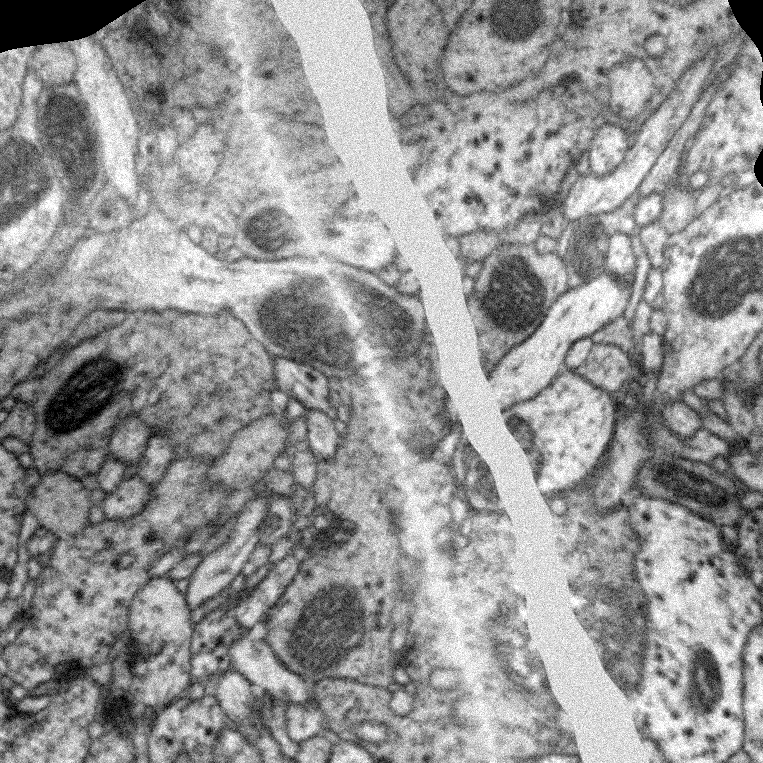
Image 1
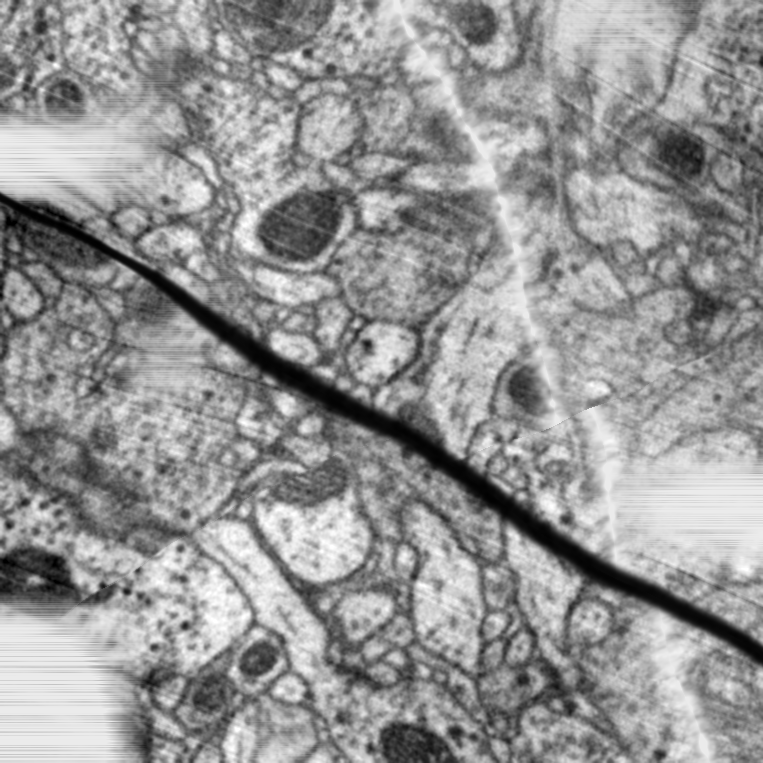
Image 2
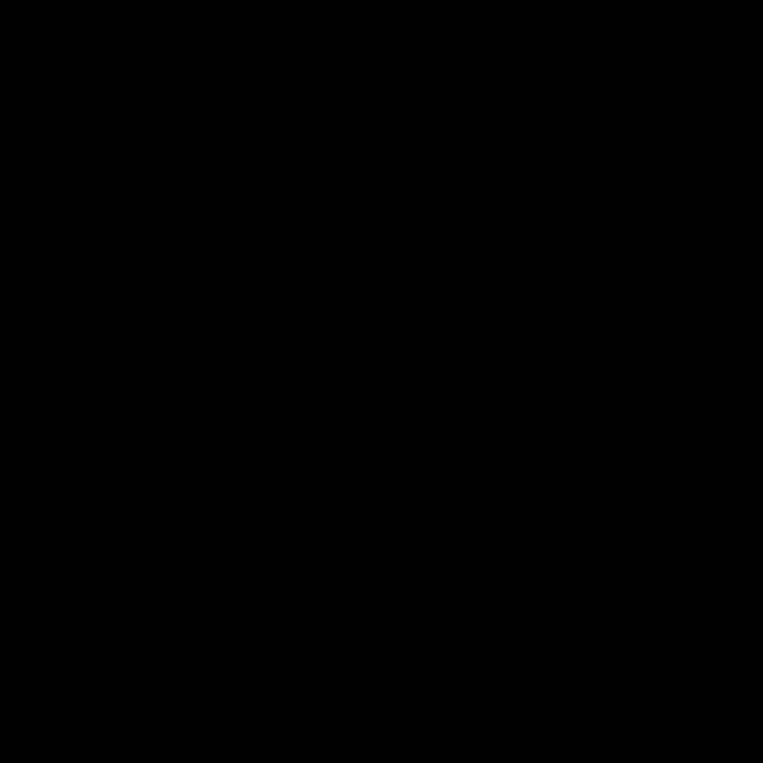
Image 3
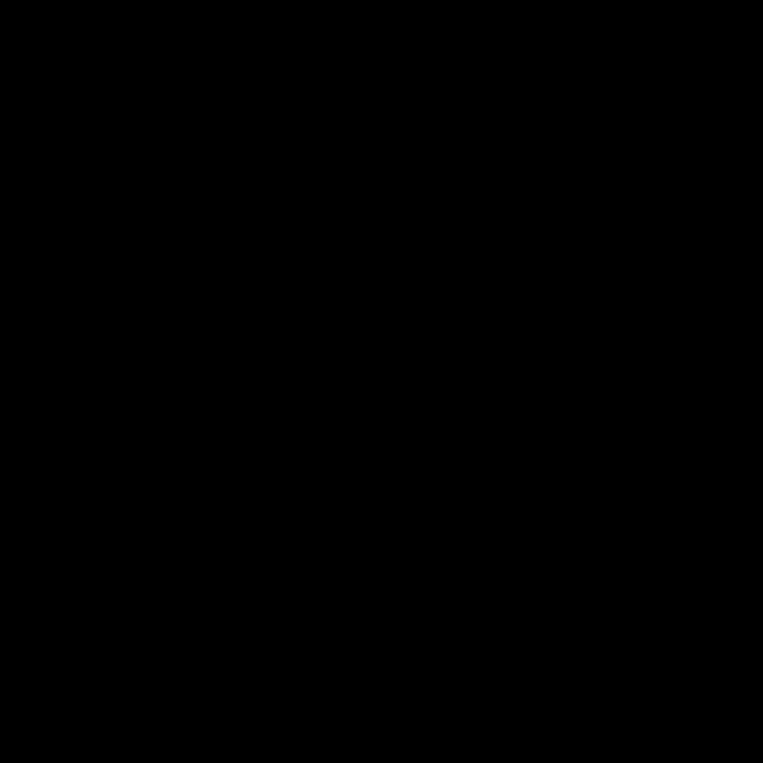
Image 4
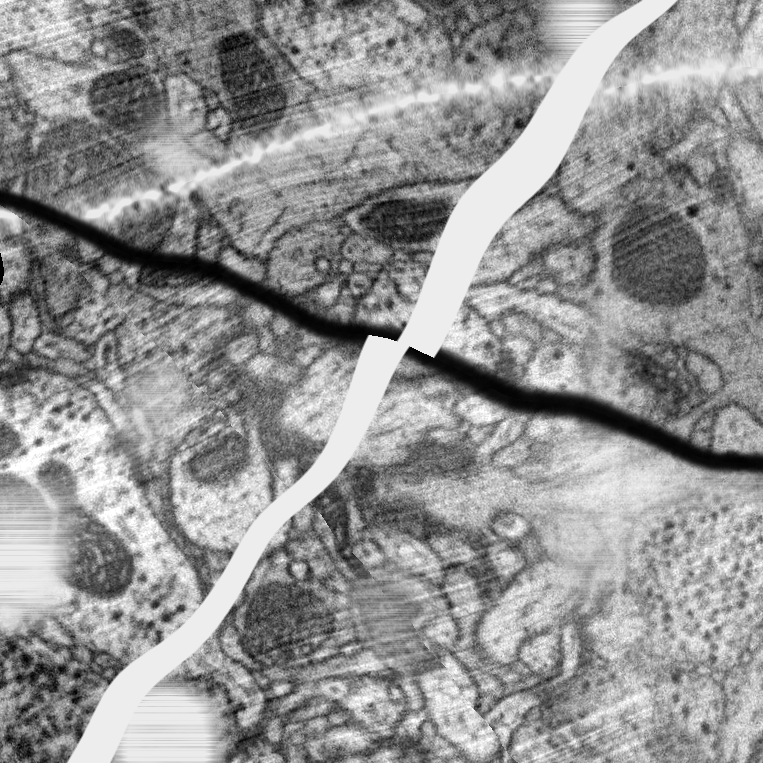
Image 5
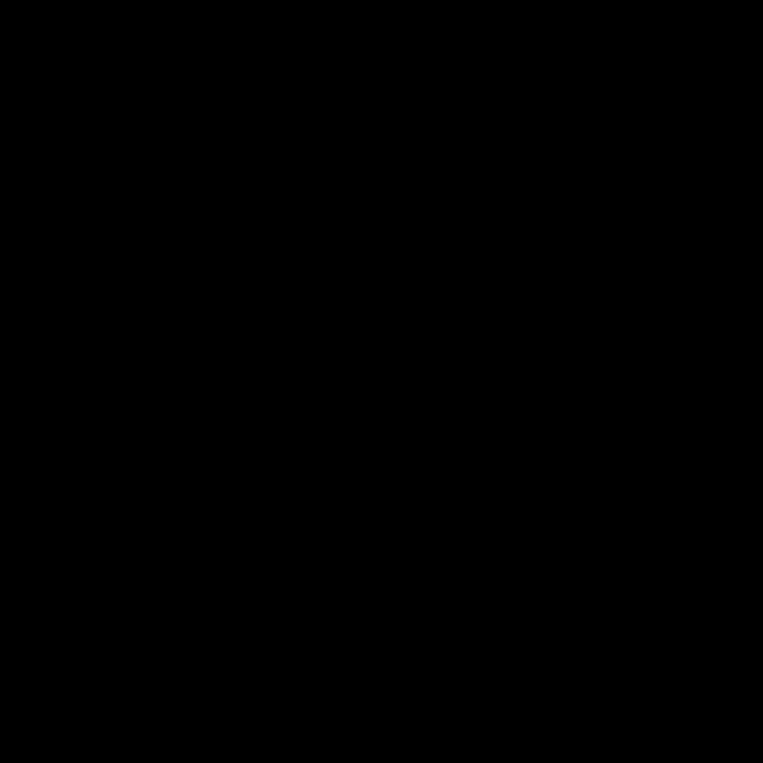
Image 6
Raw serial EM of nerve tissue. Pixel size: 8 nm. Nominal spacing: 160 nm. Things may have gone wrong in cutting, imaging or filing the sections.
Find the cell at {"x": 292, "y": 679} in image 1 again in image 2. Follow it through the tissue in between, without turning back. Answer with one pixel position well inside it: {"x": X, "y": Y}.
{"x": 182, "y": 244}

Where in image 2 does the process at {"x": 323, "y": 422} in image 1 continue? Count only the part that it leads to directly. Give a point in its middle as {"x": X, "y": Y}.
{"x": 301, "y": 349}

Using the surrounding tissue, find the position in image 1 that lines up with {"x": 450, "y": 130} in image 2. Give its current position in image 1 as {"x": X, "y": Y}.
{"x": 76, "y": 397}

